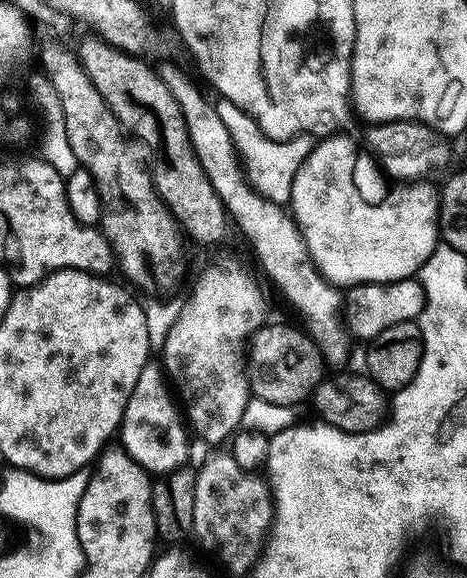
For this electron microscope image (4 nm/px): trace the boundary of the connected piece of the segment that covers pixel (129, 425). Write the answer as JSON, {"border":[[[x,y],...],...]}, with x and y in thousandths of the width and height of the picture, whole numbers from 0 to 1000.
{"border":[[[340,626],[313,628],[300,642],[283,683],[268,702],[268,718],[257,740],[257,761],[263,779],[325,822],[355,822],[392,806],[405,794],[398,732],[379,696],[364,687],[351,638]]]}

